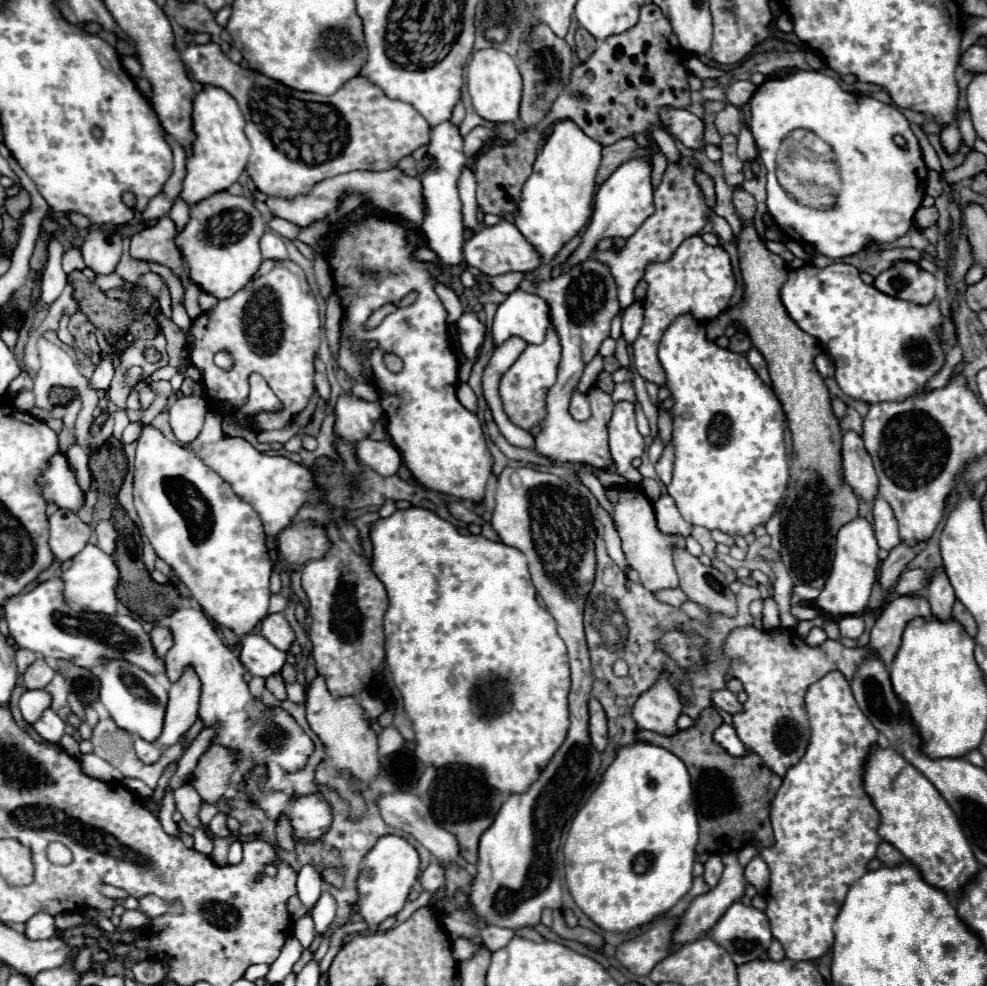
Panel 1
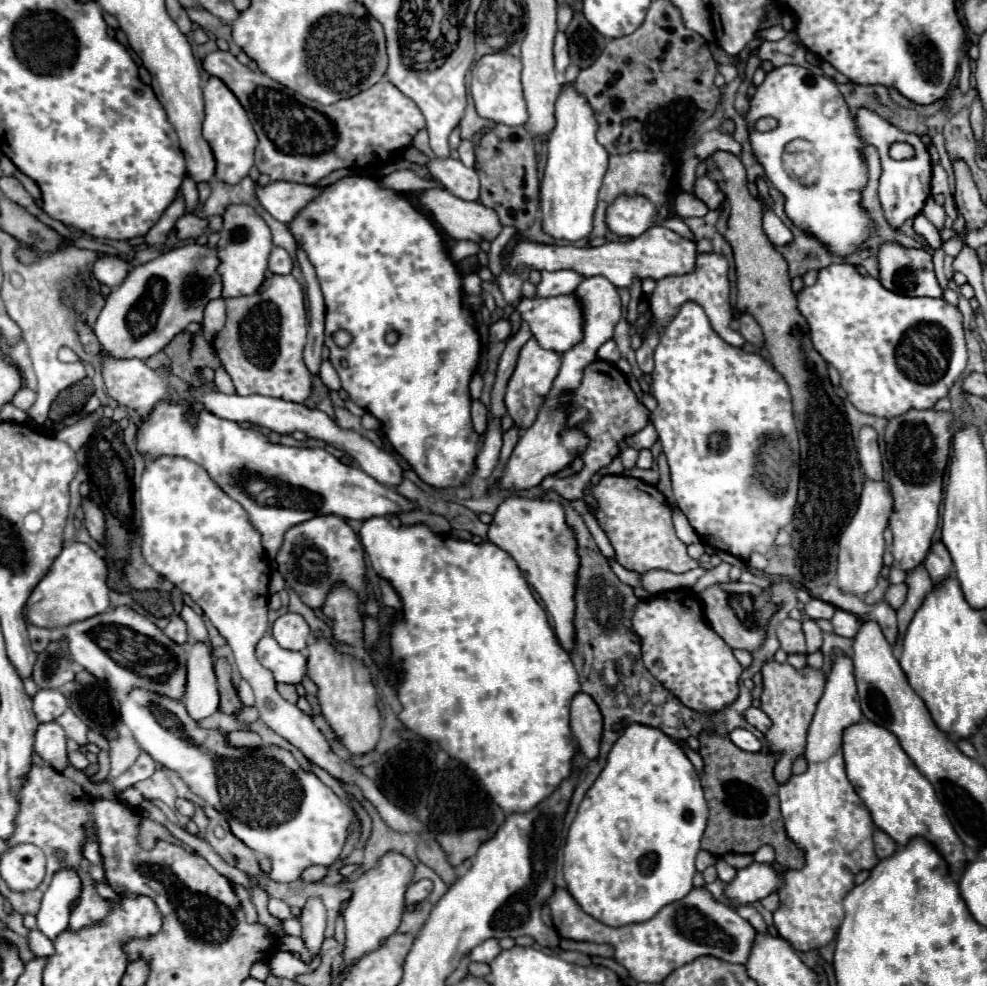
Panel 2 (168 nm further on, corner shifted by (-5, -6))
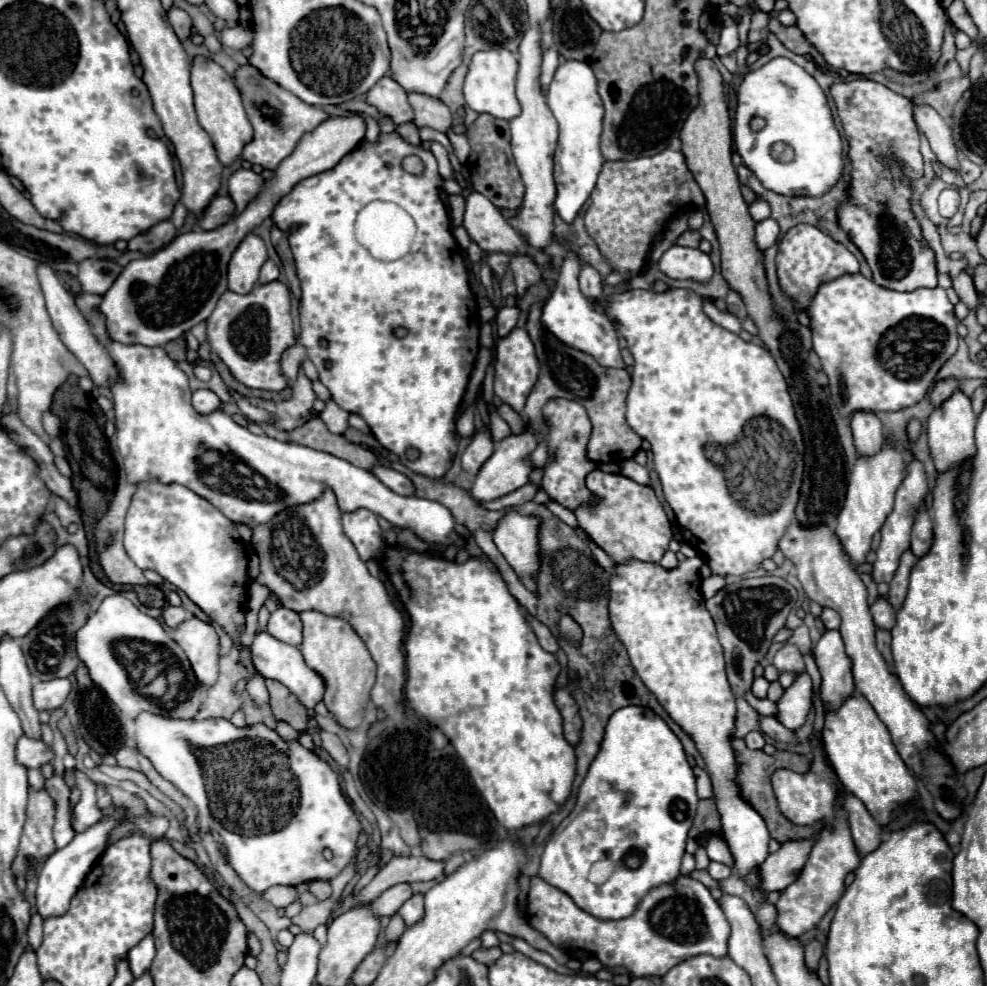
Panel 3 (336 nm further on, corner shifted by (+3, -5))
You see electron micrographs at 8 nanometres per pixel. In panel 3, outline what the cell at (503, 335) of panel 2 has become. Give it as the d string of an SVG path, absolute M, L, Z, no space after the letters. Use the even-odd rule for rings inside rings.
M516 306L514 308L502 308L498 314L496 314L496 336L498 338L504 338L510 334L510 330L516 326Z

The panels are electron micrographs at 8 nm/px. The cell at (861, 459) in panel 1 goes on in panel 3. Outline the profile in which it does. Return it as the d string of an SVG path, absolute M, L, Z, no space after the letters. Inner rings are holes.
M856 412L852 418L852 436L858 456L870 458L882 450L882 424L872 412Z

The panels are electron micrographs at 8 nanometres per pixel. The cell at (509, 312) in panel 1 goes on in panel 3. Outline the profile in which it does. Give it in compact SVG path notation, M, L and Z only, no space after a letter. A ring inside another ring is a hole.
M570 252L560 268L560 276L556 282L556 288L552 292L552 296L544 302L542 306L542 324L566 346L572 346L580 352L586 352L590 356L594 356L594 360L598 360L598 364L608 366L608 368L626 368L622 356L620 356L620 346L618 346L618 336L616 330L612 332L612 322L608 320L608 316L600 310L594 310L588 300L584 300L580 288L578 288L578 274L580 274L580 264L576 264L576 260L572 260L572 256L576 256L574 252Z

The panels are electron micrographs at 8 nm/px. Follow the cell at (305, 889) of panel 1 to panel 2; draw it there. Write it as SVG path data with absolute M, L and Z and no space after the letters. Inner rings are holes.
M308 899L308 903L302 909L300 923L302 923L302 941L306 943L312 959L316 959L316 955L322 949L326 927L326 909L320 899Z

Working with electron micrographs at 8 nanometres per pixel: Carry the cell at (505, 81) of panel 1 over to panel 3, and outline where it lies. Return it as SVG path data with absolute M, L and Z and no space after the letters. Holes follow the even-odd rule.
M494 48L486 52L476 52L472 56L466 80L464 80L464 98L466 104L476 110L478 114L486 112L502 120L512 120L520 114L520 104L514 94L514 84L516 84L516 54L512 54L506 48Z

